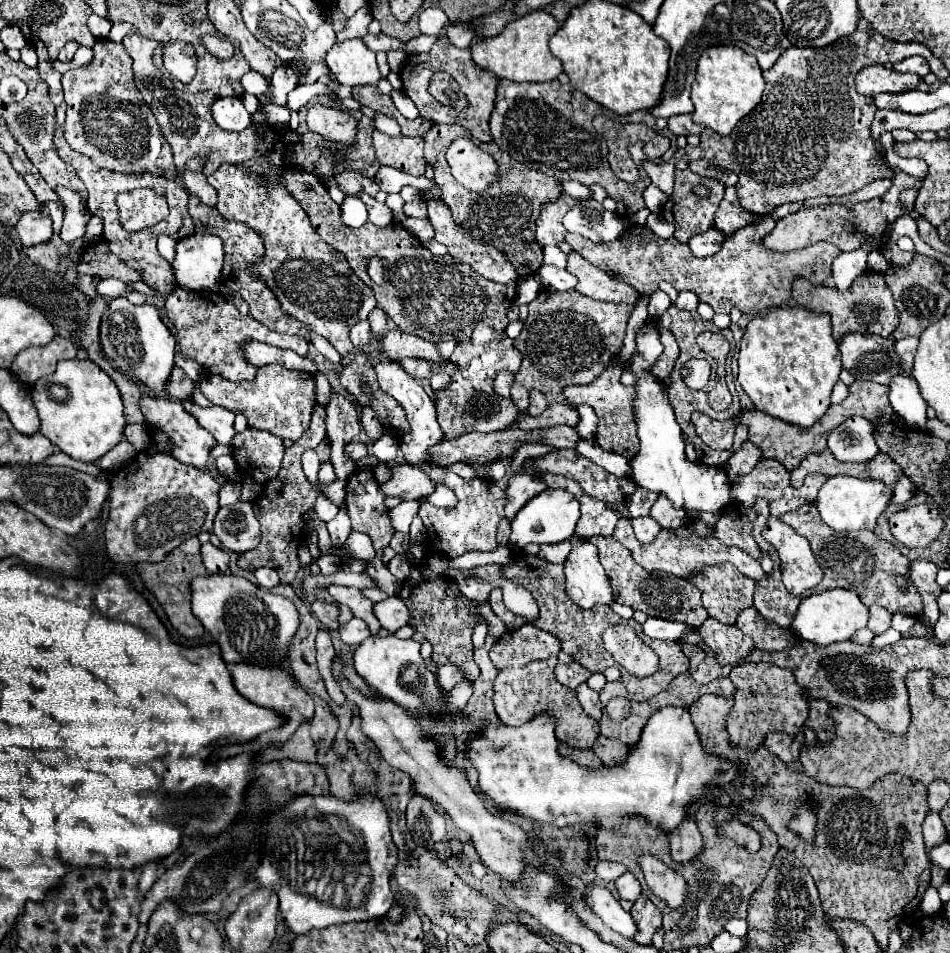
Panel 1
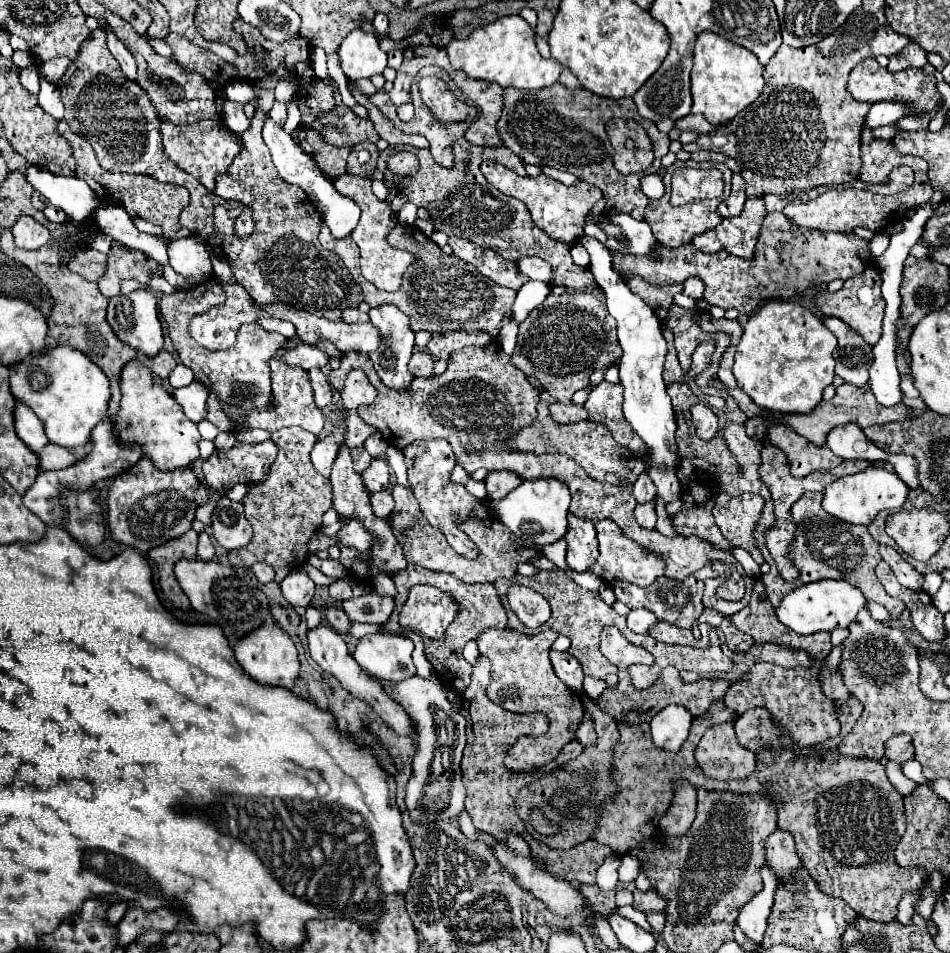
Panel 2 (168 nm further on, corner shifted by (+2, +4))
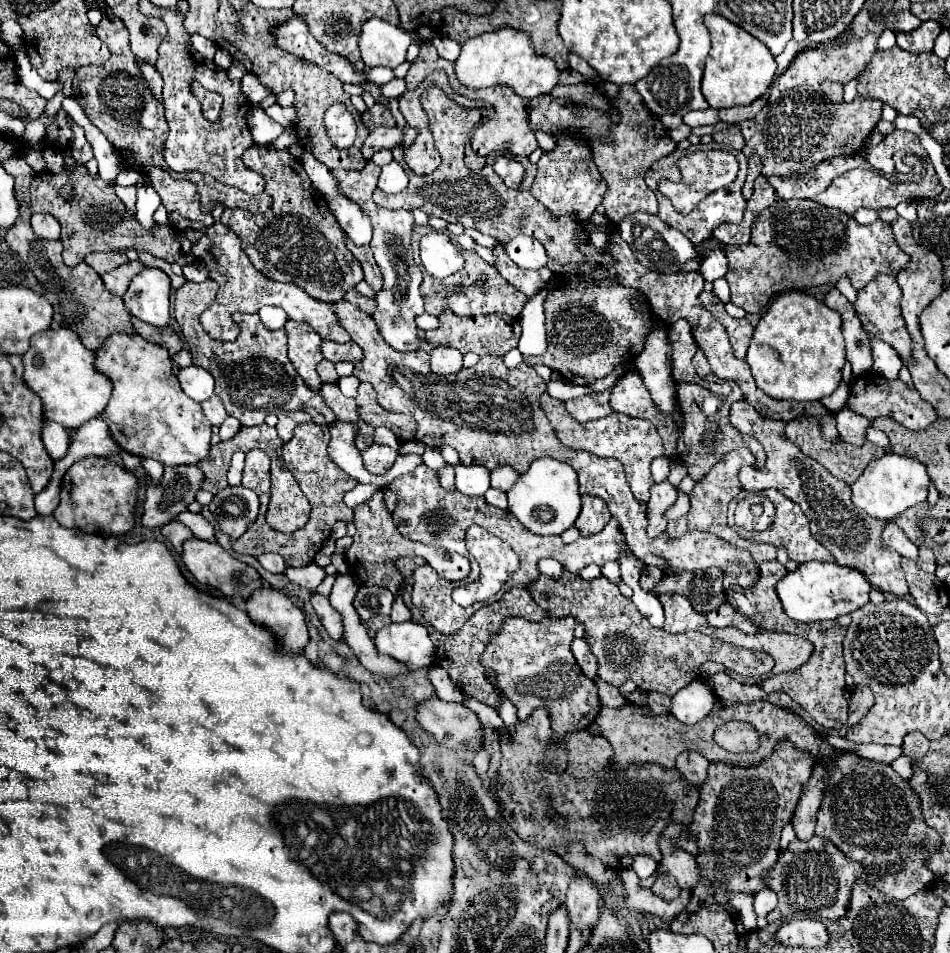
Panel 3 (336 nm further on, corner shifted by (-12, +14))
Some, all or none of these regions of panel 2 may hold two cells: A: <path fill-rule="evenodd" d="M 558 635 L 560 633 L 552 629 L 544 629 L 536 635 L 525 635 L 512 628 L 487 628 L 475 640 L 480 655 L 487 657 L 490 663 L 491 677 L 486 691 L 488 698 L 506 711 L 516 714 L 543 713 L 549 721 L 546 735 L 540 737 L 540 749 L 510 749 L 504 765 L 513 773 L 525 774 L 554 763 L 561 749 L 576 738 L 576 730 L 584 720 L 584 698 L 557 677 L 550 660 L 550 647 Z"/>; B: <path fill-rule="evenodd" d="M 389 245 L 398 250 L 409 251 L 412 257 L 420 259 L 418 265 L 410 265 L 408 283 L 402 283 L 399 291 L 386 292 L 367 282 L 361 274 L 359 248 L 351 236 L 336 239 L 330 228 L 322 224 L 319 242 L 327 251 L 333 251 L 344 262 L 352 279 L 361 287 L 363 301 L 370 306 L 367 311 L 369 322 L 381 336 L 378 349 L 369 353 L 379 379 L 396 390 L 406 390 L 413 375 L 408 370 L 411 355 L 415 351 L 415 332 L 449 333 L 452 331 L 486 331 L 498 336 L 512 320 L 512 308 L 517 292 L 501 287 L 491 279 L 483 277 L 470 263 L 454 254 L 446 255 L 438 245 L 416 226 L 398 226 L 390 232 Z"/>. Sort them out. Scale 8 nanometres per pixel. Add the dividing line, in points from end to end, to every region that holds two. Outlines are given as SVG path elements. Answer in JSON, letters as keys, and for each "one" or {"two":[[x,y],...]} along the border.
{"A":"one","B":{"two":[[370,308],[383,303],[395,304],[409,317],[409,326],[414,332]]}}

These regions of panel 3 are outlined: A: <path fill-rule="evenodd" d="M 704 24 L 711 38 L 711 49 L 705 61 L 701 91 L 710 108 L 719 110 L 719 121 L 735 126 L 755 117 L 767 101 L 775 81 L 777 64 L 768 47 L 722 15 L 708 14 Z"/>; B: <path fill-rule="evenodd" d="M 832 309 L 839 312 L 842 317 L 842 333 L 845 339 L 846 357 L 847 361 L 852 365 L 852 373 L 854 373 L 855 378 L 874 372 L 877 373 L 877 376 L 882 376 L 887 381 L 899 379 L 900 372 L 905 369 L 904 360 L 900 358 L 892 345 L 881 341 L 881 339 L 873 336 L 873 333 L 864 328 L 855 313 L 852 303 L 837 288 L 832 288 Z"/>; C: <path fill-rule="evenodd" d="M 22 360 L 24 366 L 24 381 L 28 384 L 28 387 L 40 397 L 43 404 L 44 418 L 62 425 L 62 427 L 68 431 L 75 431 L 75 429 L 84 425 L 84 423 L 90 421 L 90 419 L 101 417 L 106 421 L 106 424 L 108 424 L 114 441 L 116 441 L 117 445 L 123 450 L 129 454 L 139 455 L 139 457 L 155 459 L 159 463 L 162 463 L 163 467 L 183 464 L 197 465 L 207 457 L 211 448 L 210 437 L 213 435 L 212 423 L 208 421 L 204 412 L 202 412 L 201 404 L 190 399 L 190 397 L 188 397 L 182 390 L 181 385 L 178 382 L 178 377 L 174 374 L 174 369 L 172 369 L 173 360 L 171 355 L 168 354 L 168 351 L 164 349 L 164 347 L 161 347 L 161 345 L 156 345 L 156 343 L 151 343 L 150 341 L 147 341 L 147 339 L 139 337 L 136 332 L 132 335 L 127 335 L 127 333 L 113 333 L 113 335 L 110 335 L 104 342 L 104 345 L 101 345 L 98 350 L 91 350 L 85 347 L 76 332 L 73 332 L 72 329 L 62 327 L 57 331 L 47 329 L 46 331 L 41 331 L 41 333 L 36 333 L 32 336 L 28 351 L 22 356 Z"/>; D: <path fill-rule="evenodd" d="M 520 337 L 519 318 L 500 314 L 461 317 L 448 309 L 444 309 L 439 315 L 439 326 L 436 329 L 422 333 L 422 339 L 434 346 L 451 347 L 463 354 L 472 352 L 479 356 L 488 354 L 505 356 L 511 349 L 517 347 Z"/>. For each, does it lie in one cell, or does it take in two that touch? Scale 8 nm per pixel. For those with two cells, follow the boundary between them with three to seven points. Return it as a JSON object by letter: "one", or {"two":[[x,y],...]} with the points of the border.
{"A":{"two":[[767,94],[759,96],[750,104],[730,106],[719,110]]},"B":{"two":[[873,336],[870,339],[871,371]]},"C":{"two":[[95,350],[94,365],[108,378],[112,385],[110,398],[101,416]]},"D":"one"}

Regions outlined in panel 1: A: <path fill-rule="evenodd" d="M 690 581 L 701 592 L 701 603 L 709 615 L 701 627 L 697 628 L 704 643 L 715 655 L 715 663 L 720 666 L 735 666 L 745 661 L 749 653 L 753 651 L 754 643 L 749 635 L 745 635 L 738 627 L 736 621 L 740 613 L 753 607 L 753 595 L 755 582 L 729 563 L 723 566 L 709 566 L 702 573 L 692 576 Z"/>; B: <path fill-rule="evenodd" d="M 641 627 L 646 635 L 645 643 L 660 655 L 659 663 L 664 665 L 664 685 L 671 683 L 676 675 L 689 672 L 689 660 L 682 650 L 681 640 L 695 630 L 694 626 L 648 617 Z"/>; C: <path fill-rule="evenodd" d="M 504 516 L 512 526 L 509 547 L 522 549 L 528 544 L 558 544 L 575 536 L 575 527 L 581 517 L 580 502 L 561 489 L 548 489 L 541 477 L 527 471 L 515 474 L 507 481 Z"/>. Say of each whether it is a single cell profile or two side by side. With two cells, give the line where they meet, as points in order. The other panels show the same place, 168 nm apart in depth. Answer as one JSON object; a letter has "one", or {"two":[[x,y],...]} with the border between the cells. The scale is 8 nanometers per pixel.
{"A":{"two":[[709,617],[715,617],[725,624],[735,624]]},"B":{"two":[[646,636],[663,641],[680,642]]},"C":{"two":[[546,487],[542,492],[536,494],[510,520]]}}

